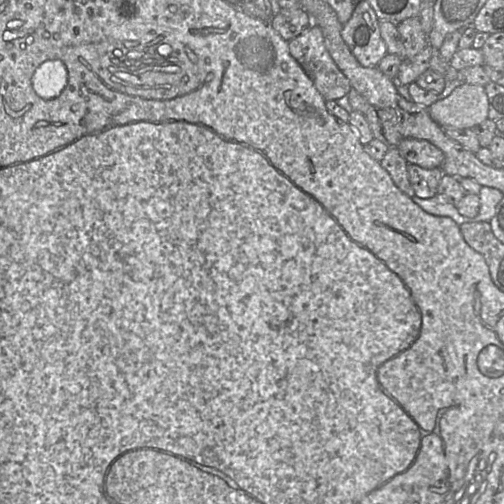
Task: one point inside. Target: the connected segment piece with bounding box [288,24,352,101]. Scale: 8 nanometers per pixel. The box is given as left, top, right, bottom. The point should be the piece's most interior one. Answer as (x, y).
(308, 48)

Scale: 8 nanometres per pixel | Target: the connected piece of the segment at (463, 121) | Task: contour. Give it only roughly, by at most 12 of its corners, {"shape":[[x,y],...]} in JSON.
{"shape":[[461,82],[426,109],[441,127],[488,119],[484,87]]}

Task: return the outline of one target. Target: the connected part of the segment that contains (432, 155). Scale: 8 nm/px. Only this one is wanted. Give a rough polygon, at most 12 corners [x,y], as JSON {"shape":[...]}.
{"shape":[[401,139],[408,164],[439,169],[443,152],[427,140]]}

